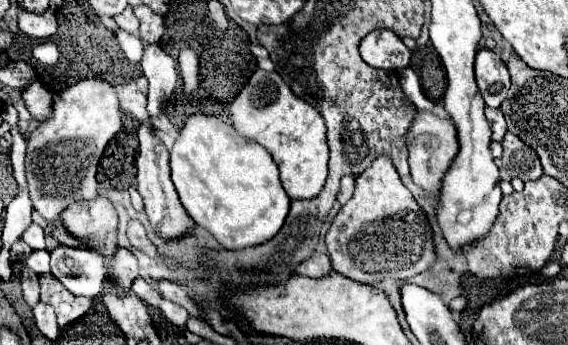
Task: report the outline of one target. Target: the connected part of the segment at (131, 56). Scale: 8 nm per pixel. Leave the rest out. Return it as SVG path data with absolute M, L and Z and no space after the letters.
M117 31L117 39L119 39L119 45L129 61L141 61L141 55L143 55L141 39L137 39L125 31Z

